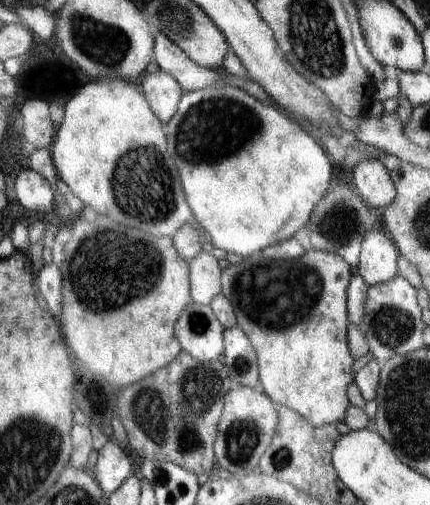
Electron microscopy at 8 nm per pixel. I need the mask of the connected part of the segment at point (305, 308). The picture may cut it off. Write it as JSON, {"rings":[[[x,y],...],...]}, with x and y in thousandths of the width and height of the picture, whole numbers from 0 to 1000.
{"rings":[[[719,495],[686,517],[630,517],[616,509],[570,513],[560,525],[535,523],[519,535],[519,582],[547,606],[558,646],[579,661],[607,707],[616,774],[647,800],[681,808],[737,846],[805,834],[821,802],[812,768],[828,756],[826,707],[814,687],[812,570],[828,533],[793,503]]]}

